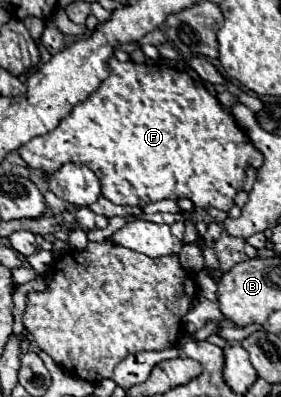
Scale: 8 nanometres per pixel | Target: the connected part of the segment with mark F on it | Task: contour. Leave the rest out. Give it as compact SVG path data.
M115 57L109 59L109 77L99 85L99 89L97 89L95 93L91 93L83 103L79 103L79 105L71 111L71 115L67 115L67 117L57 125L57 129L53 129L51 133L43 135L43 137L31 139L29 143L25 143L23 147L19 147L17 151L19 151L21 159L23 159L29 167L41 169L41 171L47 171L47 173L55 173L55 171L57 171L61 165L65 165L65 163L83 163L83 165L87 165L87 167L99 177L103 197L107 197L109 201L113 201L113 203L117 203L117 205L137 205L137 207L145 207L145 205L149 205L149 203L153 203L153 201L161 201L161 199L175 199L175 201L177 201L177 199L191 199L193 205L195 205L195 209L211 209L211 207L215 207L215 209L221 209L221 211L229 211L229 209L233 207L233 197L235 197L235 193L243 187L243 181L245 181L245 165L247 165L247 161L249 161L255 169L259 169L259 167L261 167L261 161L263 161L261 153L259 153L251 143L247 143L245 133L235 125L233 117L231 117L229 113L225 113L225 111L221 109L219 101L217 101L213 95L209 95L209 91L207 91L203 85L195 83L193 77L191 77L187 71L177 71L177 69L171 67L171 65L163 65L163 69L161 69L161 65L157 65L157 63L153 63L153 65L147 65L147 63L133 63L133 61L121 63L121 61L117 61Z

